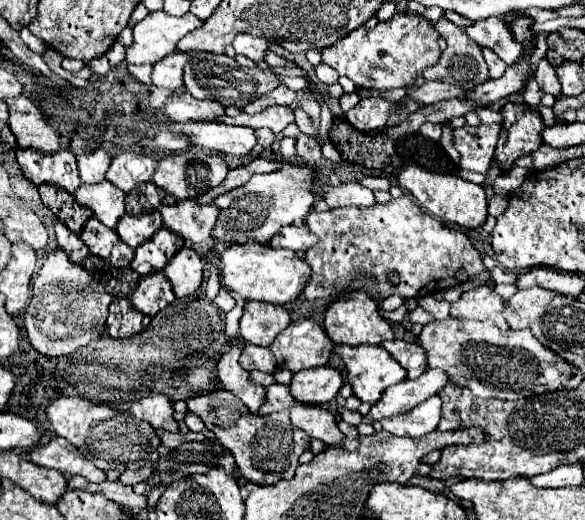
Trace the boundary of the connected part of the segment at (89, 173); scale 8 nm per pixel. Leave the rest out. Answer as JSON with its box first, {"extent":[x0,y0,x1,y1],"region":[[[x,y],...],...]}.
{"extent":[78,148,110,184],"region":[[[96,148],[92,152],[80,154],[78,156],[78,172],[82,182],[86,184],[96,184],[100,180],[104,180],[104,174],[108,170],[108,162],[110,162],[110,154],[104,148]]]}

